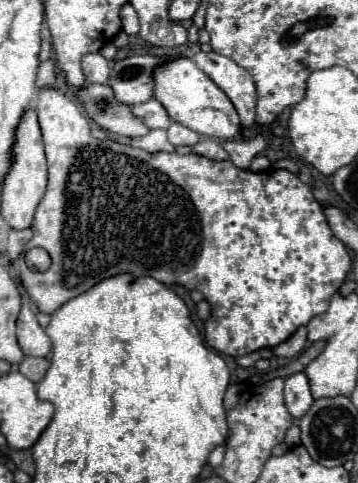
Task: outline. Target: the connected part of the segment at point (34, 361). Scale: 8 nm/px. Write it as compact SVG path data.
M24 357L22 363L18 365L18 371L28 379L32 379L34 383L38 383L46 375L48 365L50 365L48 359L42 359L42 357Z

